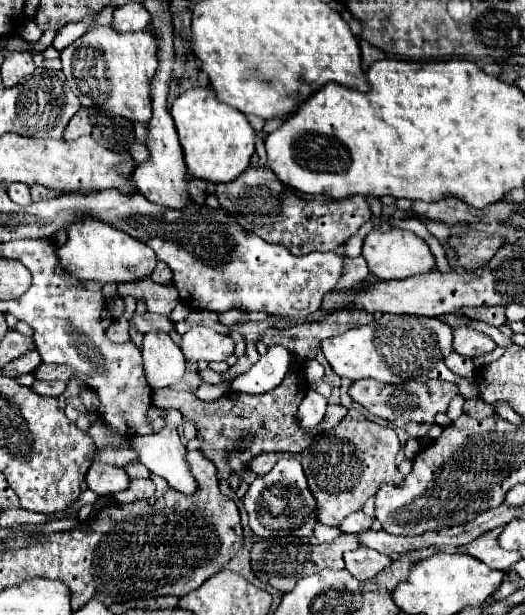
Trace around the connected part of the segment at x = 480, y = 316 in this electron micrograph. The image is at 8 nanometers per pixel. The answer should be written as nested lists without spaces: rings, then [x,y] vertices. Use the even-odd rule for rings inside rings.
[[[481,306],[481,308],[461,308],[461,312],[473,320],[487,322],[491,326],[505,324],[505,308],[503,306]]]

